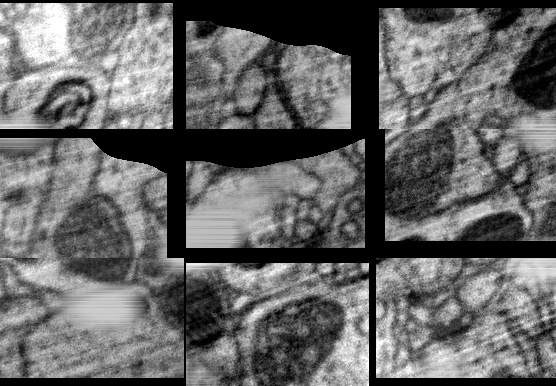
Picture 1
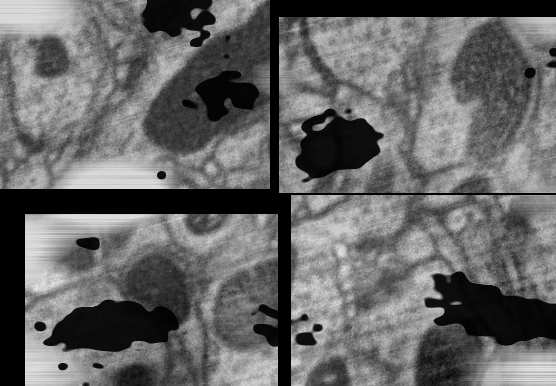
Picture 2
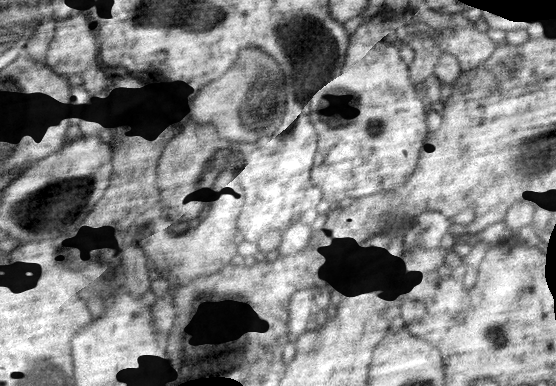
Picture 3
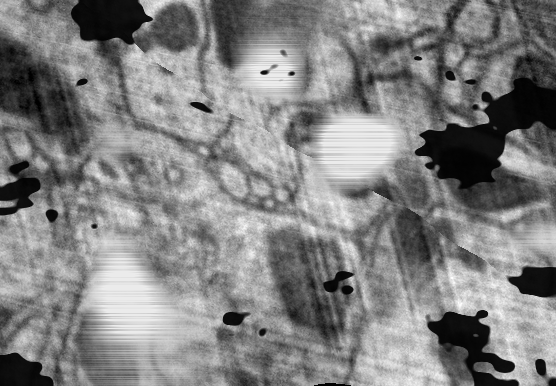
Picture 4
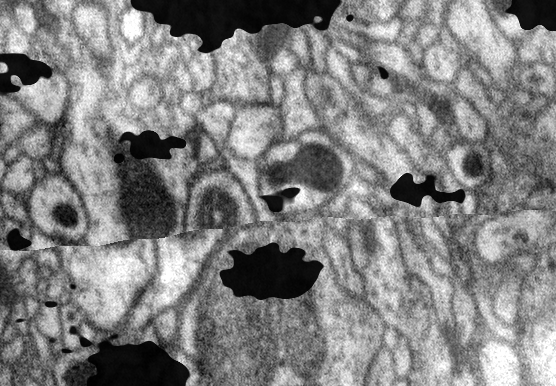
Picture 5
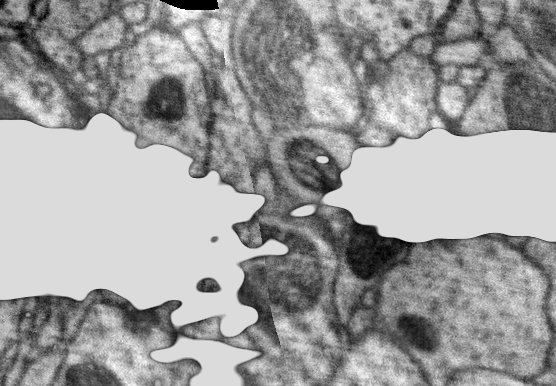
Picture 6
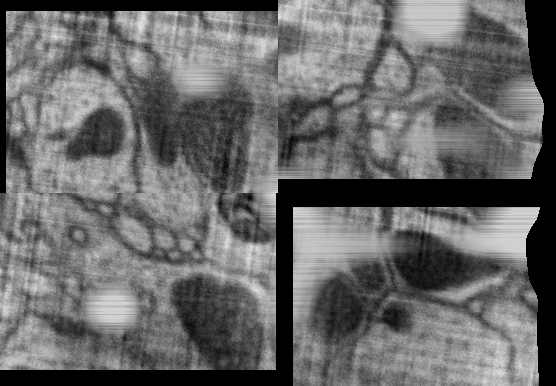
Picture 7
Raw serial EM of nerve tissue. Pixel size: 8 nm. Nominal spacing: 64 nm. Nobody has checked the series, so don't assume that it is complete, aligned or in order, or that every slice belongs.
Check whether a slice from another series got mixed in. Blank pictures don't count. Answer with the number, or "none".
5

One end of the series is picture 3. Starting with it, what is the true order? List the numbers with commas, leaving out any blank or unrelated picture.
3, 4, 7, 1, 6, 2

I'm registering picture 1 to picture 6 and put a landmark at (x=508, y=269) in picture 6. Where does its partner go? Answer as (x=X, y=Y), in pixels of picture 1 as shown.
(x=64, y=333)

